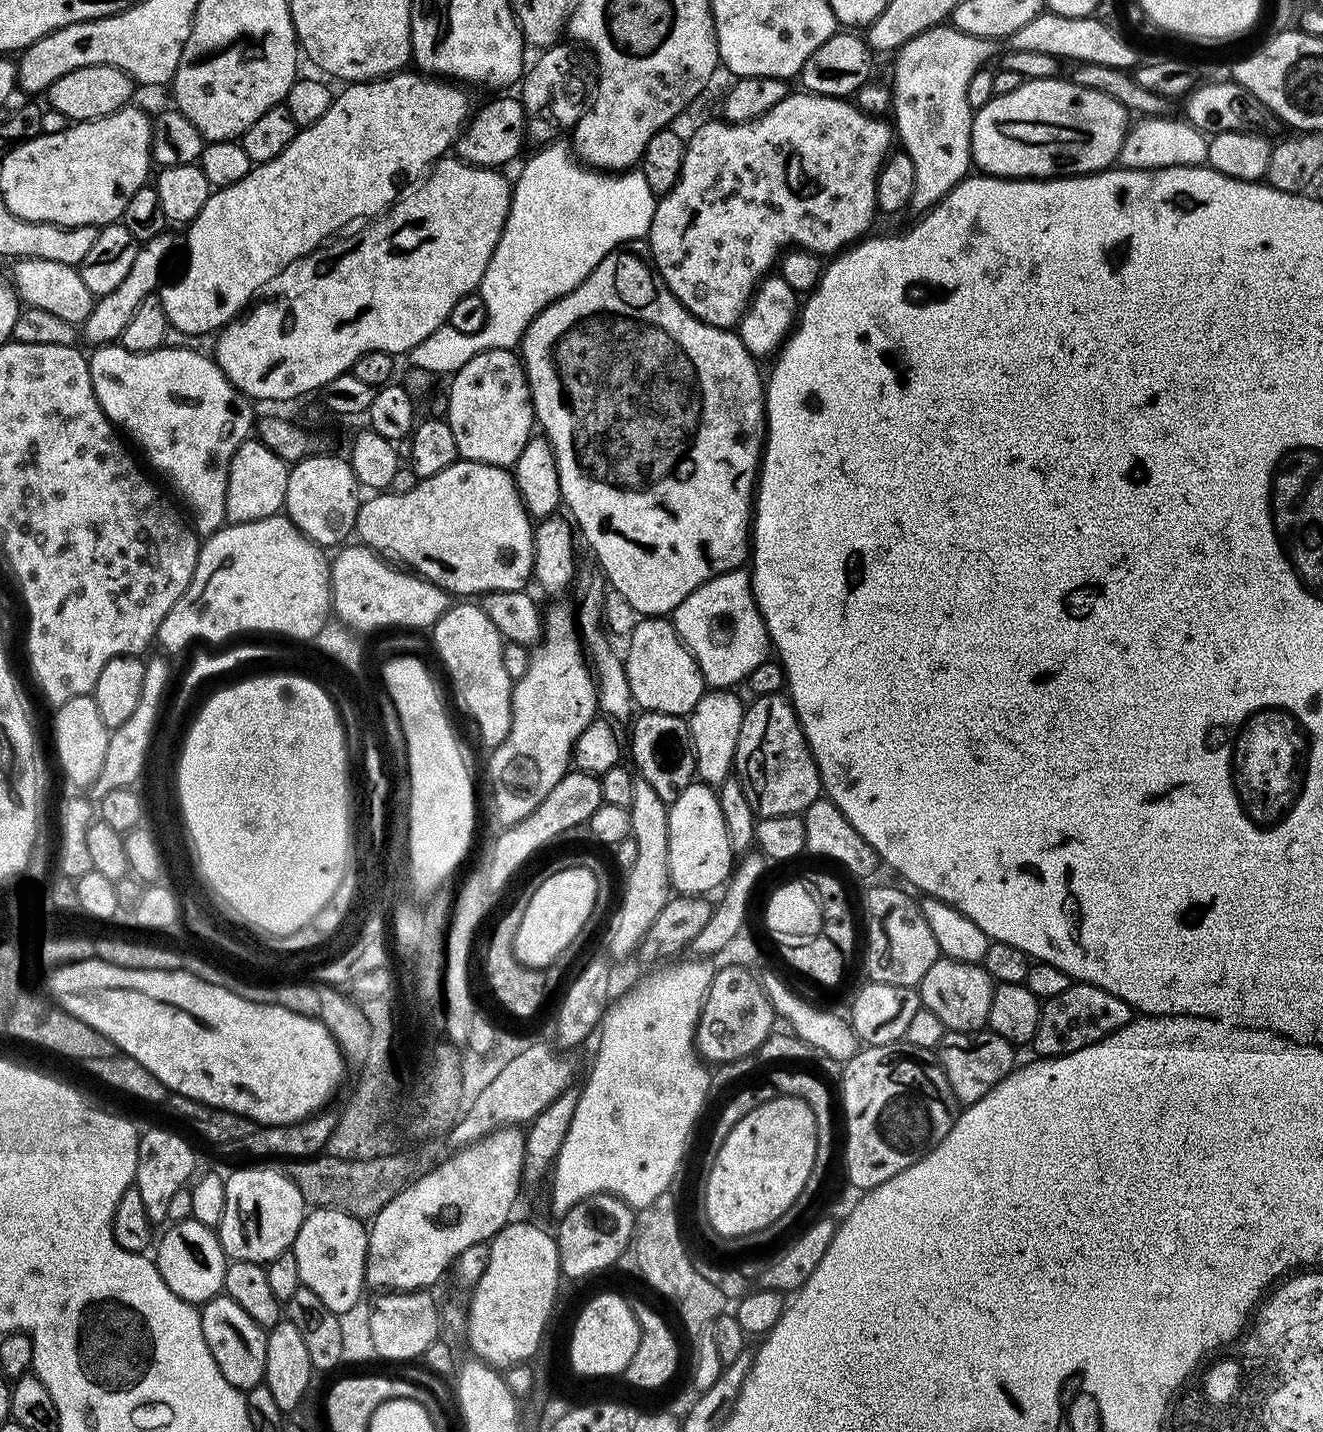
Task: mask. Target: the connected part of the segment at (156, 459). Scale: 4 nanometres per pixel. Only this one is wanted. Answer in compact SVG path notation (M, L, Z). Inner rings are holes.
M116 342L93 347L88 356L90 378L94 394L109 420L117 429L128 431L132 435L131 443L144 451L143 459L148 459L180 491L181 498L188 503L187 511L195 531L211 534L226 524L224 511L230 462L240 443L253 435L253 405L222 374L211 355L203 356L192 348L168 347L161 346L152 352L131 352Z

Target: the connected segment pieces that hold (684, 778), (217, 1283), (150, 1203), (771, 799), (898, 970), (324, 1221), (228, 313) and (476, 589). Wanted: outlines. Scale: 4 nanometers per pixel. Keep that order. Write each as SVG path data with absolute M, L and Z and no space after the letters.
M641 711L639 715L636 721L631 721L631 763L639 779L650 782L650 787L658 794L658 798L662 798L667 805L673 804L678 794L682 794L682 790L686 790L686 786L690 786L697 779L694 746L690 738L688 721L685 717L661 712Z
M194 1219L177 1220L171 1226L163 1229L164 1237L155 1245L156 1269L162 1274L166 1286L178 1294L188 1304L203 1306L208 1300L221 1295L224 1290L226 1266L229 1259L224 1254L224 1247L220 1244L220 1237L213 1229L202 1226L202 1222Z
M152 1128L141 1135L134 1186L138 1194L142 1194L146 1214L153 1225L160 1226L168 1220L166 1209L170 1207L173 1194L178 1194L178 1190L182 1190L193 1179L197 1171L195 1168L196 1152L178 1133L168 1128Z
M775 692L769 696L757 696L751 702L753 704L749 703L744 710L734 765L734 776L740 781L742 794L757 817L802 814L816 800L821 799L822 785L820 771L804 737L800 719L792 708L791 699Z
M880 884L868 893L863 893L864 911L870 915L867 921L866 940L868 949L864 952L864 964L868 967L869 981L888 983L915 989L926 978L926 970L941 959L942 953L938 942L934 942L934 933L926 918L922 918L919 903L911 900L900 888L891 888L888 884Z
M312 1208L305 1215L291 1249L297 1256L298 1274L303 1287L314 1290L320 1301L339 1317L345 1315L366 1292L364 1267L368 1253L368 1228L355 1216L342 1210Z
M401 70L390 76L381 76L379 80L361 80L341 87L344 89L335 93L332 105L326 110L326 114L322 114L322 118L318 118L318 122L301 127L290 142L290 146L286 146L286 150L282 150L282 154L278 154L278 158L265 164L255 165L252 171L246 174L246 178L242 178L242 182L234 182L234 186L221 188L209 195L206 206L202 206L200 213L190 221L186 228L188 231L188 261L184 264L184 273L173 284L165 283L158 292L167 323L173 329L176 327L178 331L185 332L188 336L204 336L207 332L219 333L224 325L237 319L253 303L252 295L262 291L283 268L290 267L295 260L300 260L307 252L314 251L327 236L334 235L339 228L344 228L347 224L362 219L363 216L375 218L391 208L405 190L411 189L413 185L424 179L437 160L449 155L457 137L469 122L470 113L474 108L472 100L460 89L463 87L459 83L449 82L444 78L429 78L416 70L408 71Z
M458 458L446 466L446 470L417 482L414 490L388 490L369 496L372 497L369 500L367 497L358 510L355 530L359 543L365 548L393 561L401 560L396 562L456 598L479 598L485 592L498 590L523 592L529 587L534 558L534 521L524 508L520 491L516 488L516 477L507 467Z

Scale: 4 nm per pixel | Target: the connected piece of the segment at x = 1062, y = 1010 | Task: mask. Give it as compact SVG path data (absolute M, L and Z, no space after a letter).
M1069 983L1062 994L1043 1001L1040 1021L1030 1048L1037 1057L1065 1056L1082 1046L1098 1044L1102 1038L1115 1036L1116 1031L1129 1024L1134 1018L1134 1010L1122 998L1110 994L1093 984Z

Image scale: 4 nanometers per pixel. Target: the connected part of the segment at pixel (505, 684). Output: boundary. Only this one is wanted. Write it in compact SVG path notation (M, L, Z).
M456 602L432 625L430 635L441 662L448 667L448 676L461 706L468 711L469 718L480 731L481 742L488 744L489 749L497 748L510 730L514 683L510 674L506 674L505 641L499 630L490 618L486 618L479 603Z

